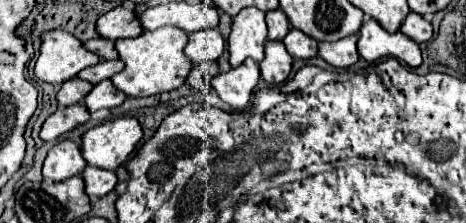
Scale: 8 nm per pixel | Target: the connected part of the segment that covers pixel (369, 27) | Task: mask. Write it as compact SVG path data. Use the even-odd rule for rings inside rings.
M367 20L361 26L357 50L367 62L375 62L381 58L397 58L411 68L417 68L421 64L421 50L417 42L413 42L403 32L389 34L381 28L377 20Z

